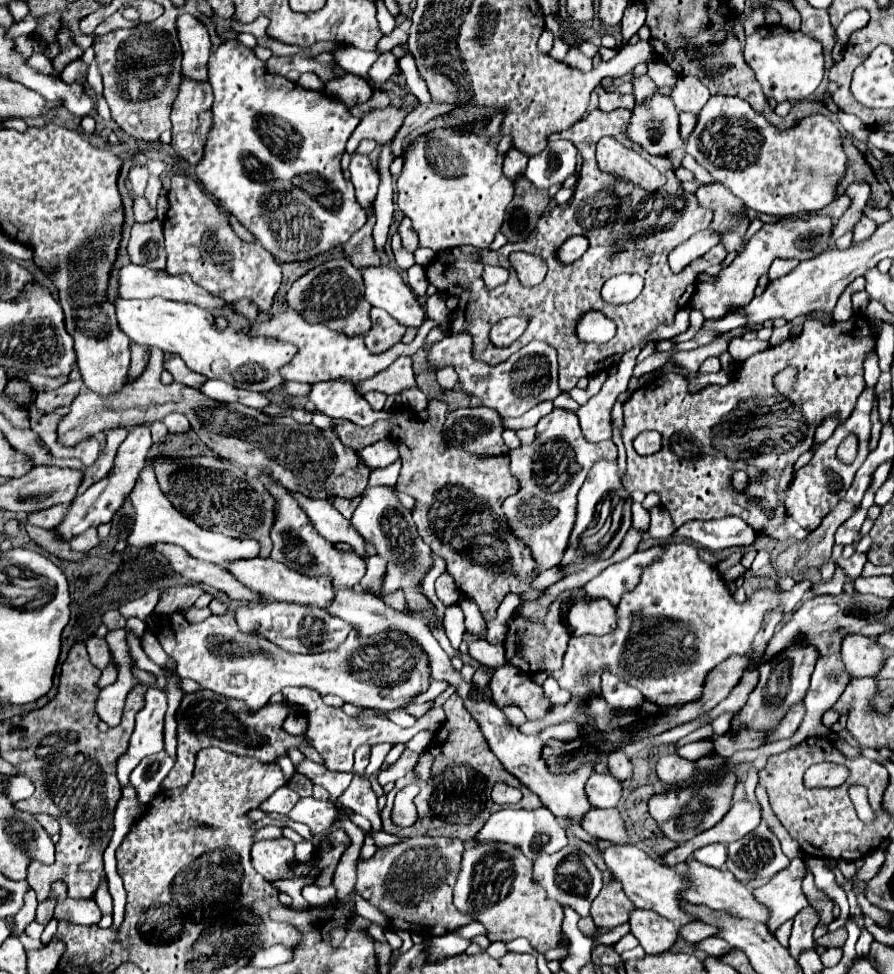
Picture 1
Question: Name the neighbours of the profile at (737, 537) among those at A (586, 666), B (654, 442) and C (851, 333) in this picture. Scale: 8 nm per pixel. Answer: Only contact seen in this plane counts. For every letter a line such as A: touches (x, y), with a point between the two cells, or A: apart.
A: touches (689, 541)
B: apart
C: touches (722, 518)

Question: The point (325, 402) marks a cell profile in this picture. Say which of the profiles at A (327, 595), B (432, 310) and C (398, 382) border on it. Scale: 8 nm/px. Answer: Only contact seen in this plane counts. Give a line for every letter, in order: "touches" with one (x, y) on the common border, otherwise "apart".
A: apart
B: apart
C: touches (357, 390)

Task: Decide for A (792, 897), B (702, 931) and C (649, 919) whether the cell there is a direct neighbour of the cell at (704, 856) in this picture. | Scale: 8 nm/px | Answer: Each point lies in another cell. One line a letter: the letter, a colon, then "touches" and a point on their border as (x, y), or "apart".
A: apart
B: apart
C: apart

